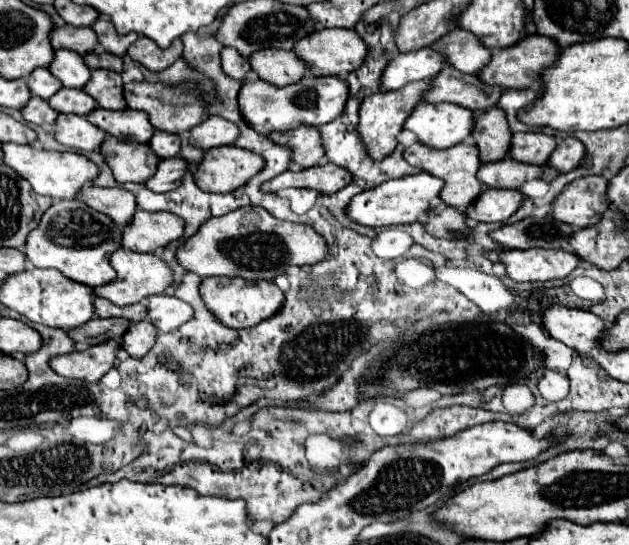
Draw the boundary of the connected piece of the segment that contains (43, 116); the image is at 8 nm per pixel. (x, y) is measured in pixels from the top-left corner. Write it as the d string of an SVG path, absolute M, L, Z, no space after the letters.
M32 96L28 106L22 108L22 116L30 124L38 124L38 126L50 124L52 126L52 124L56 124L56 118L60 116L60 112L50 108L50 104L46 100L42 100L38 96Z

